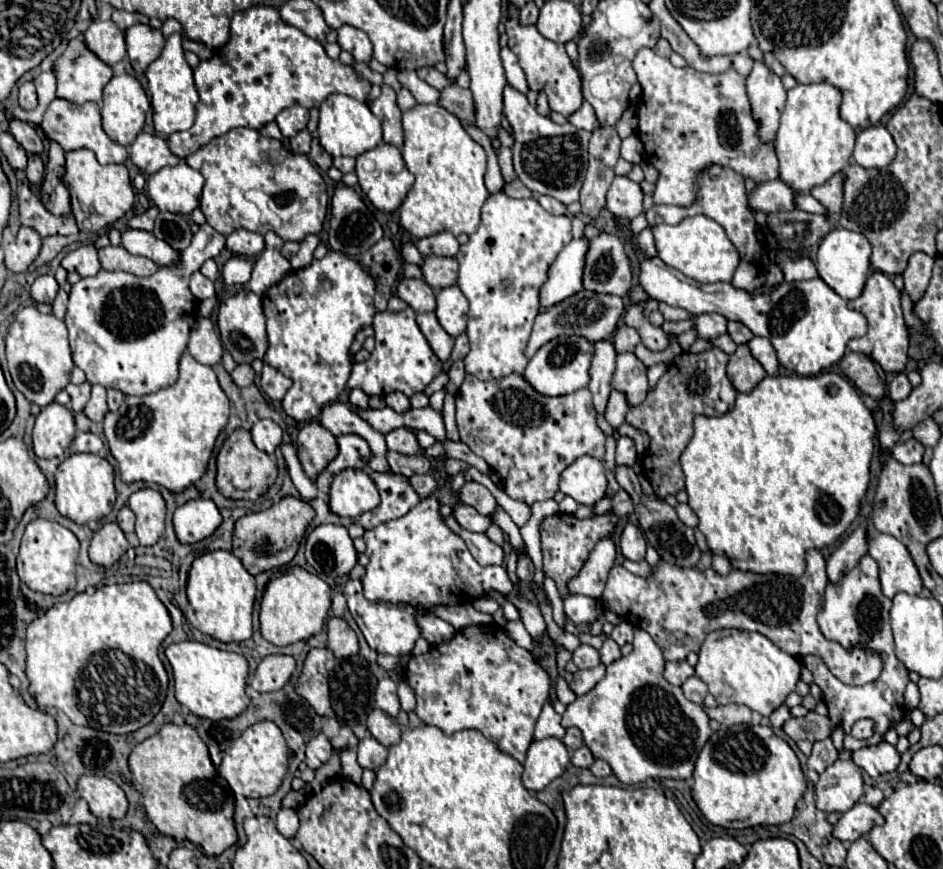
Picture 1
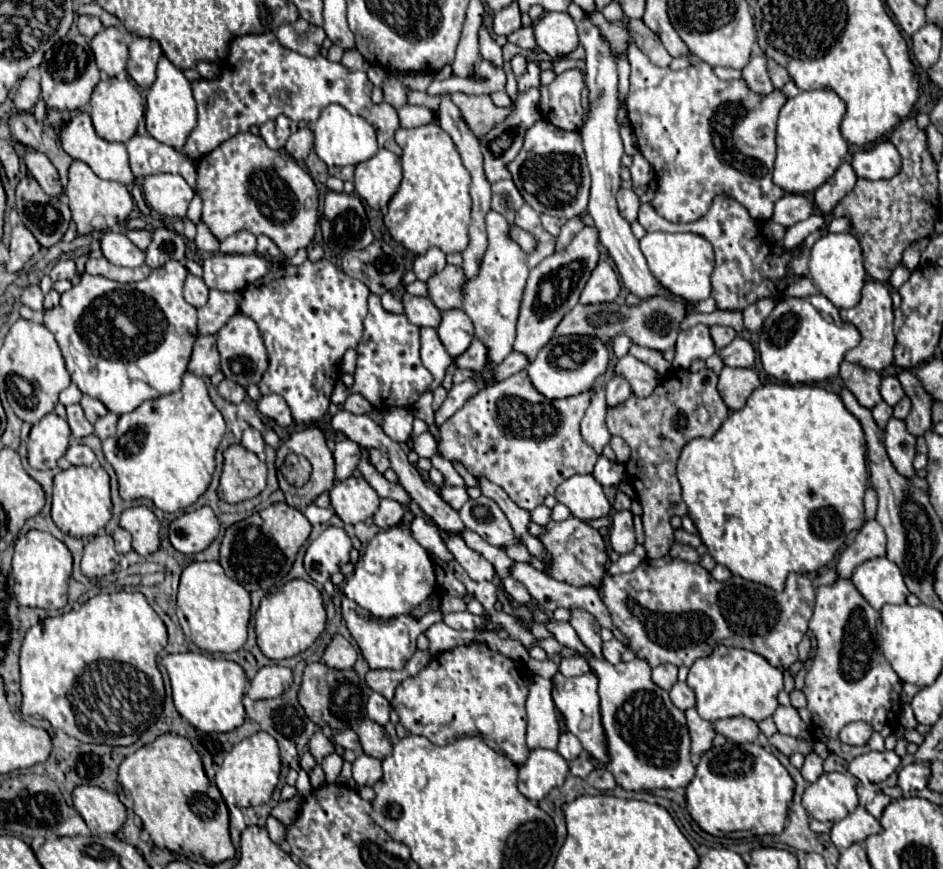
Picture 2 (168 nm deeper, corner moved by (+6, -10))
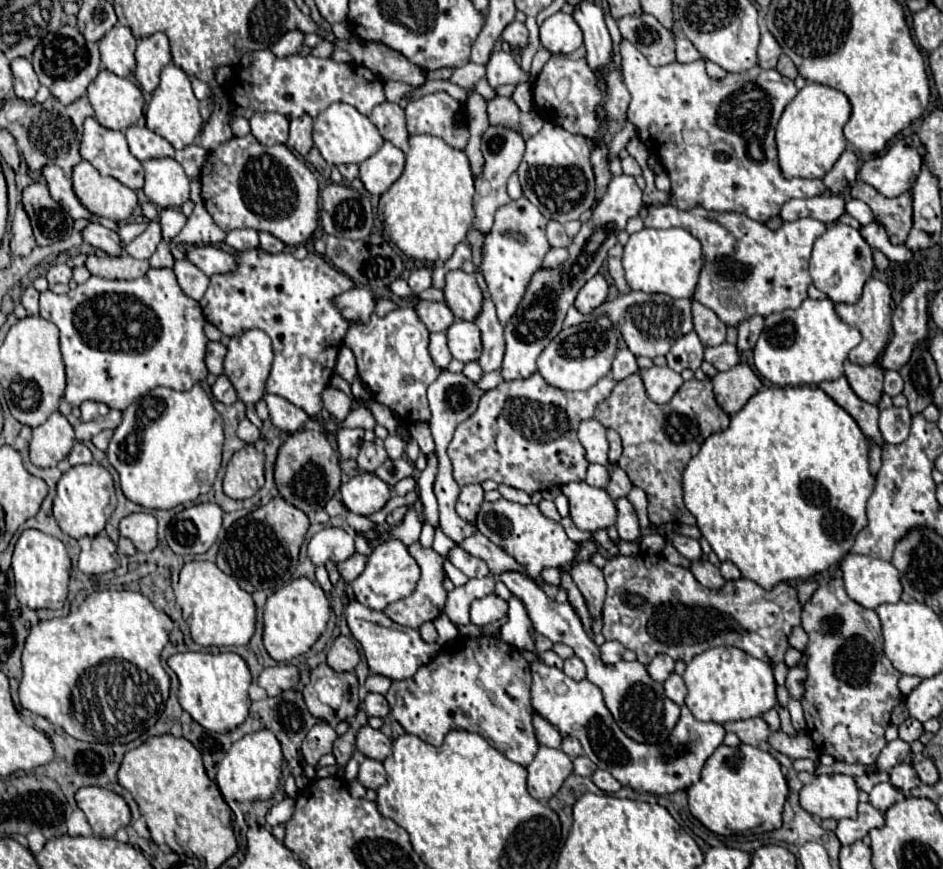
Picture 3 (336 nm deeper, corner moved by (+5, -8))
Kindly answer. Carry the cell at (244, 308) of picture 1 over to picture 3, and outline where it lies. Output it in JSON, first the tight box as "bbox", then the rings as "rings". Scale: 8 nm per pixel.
{"bbox":[225,330,273,404],"rings":[[[247,330],[241,336],[233,336],[227,346],[225,356],[225,376],[237,390],[237,396],[245,404],[257,404],[265,394],[265,380],[271,372],[273,364],[273,350],[271,340],[263,330]]]}

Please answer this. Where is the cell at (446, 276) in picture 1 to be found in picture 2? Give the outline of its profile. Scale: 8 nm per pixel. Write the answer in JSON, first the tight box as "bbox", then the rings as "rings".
{"bbox":[428,264,464,310],"rings":[[[446,264],[442,272],[432,276],[428,284],[428,296],[434,302],[436,308],[448,310],[448,308],[462,308],[462,296],[460,286],[464,284],[464,270],[452,264]]]}

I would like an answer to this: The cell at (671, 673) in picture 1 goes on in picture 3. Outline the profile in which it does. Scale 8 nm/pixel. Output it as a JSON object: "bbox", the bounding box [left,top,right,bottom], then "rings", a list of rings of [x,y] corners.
{"bbox":[647,654,675,682],"rings":[[[657,654],[651,664],[647,666],[647,672],[653,680],[657,682],[665,682],[669,678],[669,674],[673,672],[673,666],[675,666],[675,660],[669,658],[667,654]]]}

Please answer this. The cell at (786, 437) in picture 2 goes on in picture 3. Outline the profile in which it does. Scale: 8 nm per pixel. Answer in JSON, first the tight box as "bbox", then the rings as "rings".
{"bbox":[683,386,875,590],"rings":[[[783,386],[783,388],[759,390],[737,414],[731,416],[731,424],[727,430],[717,432],[703,442],[699,454],[691,458],[691,462],[683,472],[685,506],[697,518],[697,526],[705,536],[705,540],[711,544],[713,552],[719,556],[721,562],[731,560],[733,564],[737,564],[745,578],[757,582],[765,590],[771,590],[779,582],[807,580],[839,564],[841,558],[853,548],[857,534],[867,526],[865,506],[869,496],[873,494],[873,488],[875,488],[875,476],[869,470],[869,444],[865,434],[861,432],[857,422],[835,400],[831,400],[823,390],[809,388],[809,386]]]}

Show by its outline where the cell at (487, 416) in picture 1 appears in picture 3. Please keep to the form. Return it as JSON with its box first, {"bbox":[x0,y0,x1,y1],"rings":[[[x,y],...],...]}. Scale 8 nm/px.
{"bbox":[447,372,615,494],"rings":[[[537,372],[527,380],[503,382],[495,390],[489,390],[481,398],[477,412],[457,426],[449,444],[447,452],[457,484],[467,486],[495,480],[533,494],[553,486],[581,482],[589,462],[577,440],[577,426],[595,416],[597,404],[613,392],[613,386],[615,382],[611,378],[601,378],[589,390],[557,390]]]}

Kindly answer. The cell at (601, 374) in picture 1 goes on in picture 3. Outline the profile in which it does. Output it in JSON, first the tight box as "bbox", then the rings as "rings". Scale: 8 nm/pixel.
{"bbox":[579,420,609,466],"rings":[[[597,420],[581,422],[579,426],[579,442],[585,448],[585,458],[591,464],[603,464],[607,466],[607,452],[609,444],[605,438],[605,426],[601,426]]]}

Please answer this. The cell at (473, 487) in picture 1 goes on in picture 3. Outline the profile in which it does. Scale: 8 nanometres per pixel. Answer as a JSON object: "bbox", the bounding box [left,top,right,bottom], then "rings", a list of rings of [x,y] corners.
{"bbox":[477,498,579,586],"rings":[[[503,498],[497,502],[483,502],[477,514],[477,530],[485,534],[493,544],[501,546],[517,562],[523,562],[525,574],[533,578],[537,586],[543,586],[543,578],[541,578],[543,568],[567,564],[569,560],[575,558],[577,548],[579,548],[577,542],[567,538],[563,526],[543,516],[535,504],[521,506],[517,502],[509,502]]]}

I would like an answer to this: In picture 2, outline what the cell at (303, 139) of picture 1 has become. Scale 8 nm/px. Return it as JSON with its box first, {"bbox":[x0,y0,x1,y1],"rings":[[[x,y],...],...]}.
{"bbox":[286,128,312,166],"rings":[[[300,128],[298,132],[294,132],[288,142],[286,142],[286,152],[300,164],[304,166],[304,160],[312,148],[312,130],[310,128]]]}

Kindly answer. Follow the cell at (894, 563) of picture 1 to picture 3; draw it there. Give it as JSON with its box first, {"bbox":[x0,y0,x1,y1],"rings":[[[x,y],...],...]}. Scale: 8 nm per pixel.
{"bbox":[839,554,901,608],"rings":[[[847,554],[839,568],[849,598],[863,608],[877,608],[883,602],[897,602],[901,598],[899,572],[891,562],[861,554]]]}

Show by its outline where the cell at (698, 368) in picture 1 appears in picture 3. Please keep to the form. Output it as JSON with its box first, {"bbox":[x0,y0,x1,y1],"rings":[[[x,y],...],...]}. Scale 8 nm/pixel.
{"bbox":[595,372,729,526],"rings":[[[635,372],[617,382],[611,396],[597,406],[595,418],[605,428],[619,432],[623,440],[623,454],[617,464],[627,472],[633,486],[645,490],[649,498],[649,520],[655,524],[677,522],[695,526],[693,514],[683,504],[683,470],[699,452],[707,436],[729,426],[729,416],[715,402],[711,380],[687,380],[671,402],[659,406],[647,396],[641,376]]]}

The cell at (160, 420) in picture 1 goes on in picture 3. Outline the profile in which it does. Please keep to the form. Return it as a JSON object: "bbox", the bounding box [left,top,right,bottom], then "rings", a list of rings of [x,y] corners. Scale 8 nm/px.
{"bbox":[107,384,223,510],"rings":[[[195,384],[187,392],[153,388],[137,398],[113,432],[107,448],[111,466],[119,472],[123,494],[153,510],[171,510],[207,494],[217,478],[223,448],[223,422],[209,394]]]}

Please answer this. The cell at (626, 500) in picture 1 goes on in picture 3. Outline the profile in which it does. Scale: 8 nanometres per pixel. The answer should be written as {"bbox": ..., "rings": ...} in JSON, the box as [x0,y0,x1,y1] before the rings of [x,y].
{"bbox":[607,466,633,500],"rings":[[[613,466],[613,468],[611,468],[611,480],[609,480],[609,484],[607,484],[607,494],[609,494],[613,500],[617,500],[617,498],[627,496],[629,490],[631,490],[631,486],[633,486],[633,484],[629,482],[627,474],[625,474],[619,466]]]}

